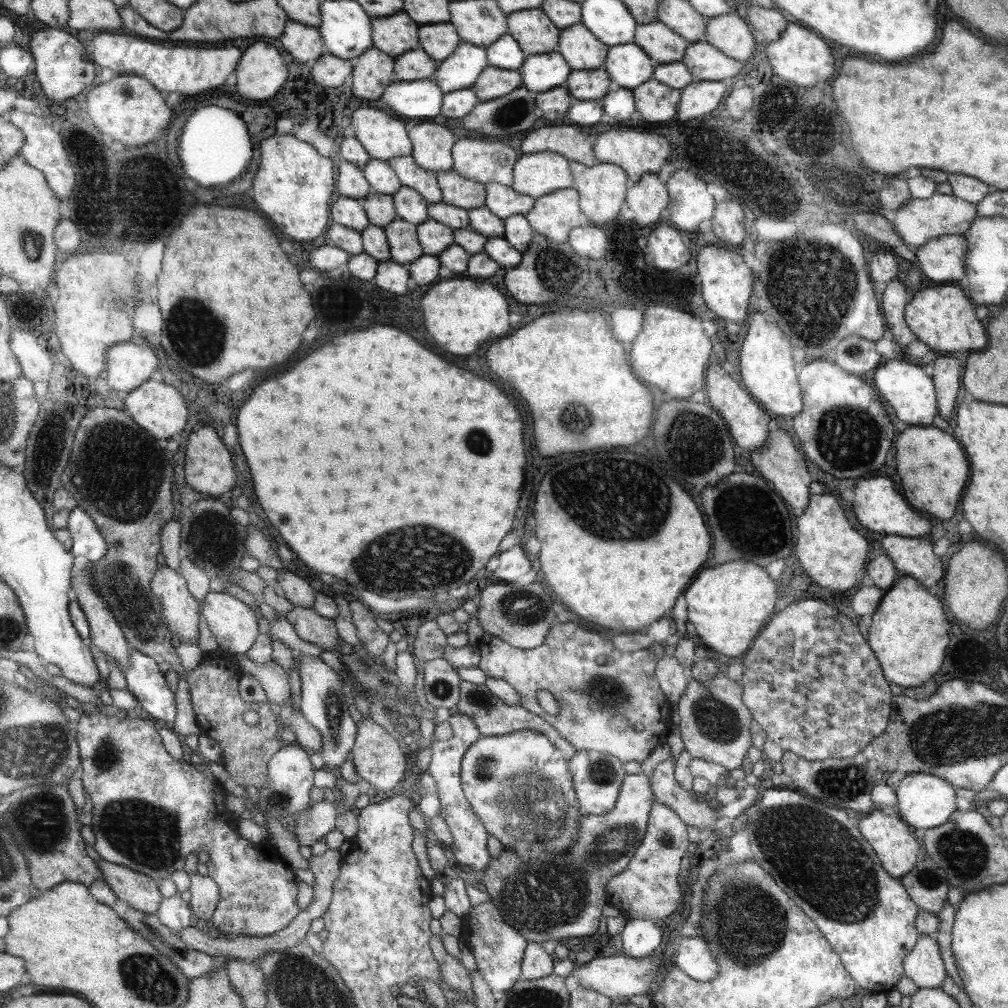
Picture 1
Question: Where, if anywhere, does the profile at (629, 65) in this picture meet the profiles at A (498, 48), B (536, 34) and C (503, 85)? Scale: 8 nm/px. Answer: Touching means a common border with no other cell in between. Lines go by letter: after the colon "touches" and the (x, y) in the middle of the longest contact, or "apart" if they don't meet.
A: apart
B: apart
C: apart

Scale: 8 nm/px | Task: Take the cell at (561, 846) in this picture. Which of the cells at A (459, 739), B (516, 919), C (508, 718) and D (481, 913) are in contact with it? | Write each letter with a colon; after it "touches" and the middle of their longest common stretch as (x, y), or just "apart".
A: touches (462, 790)
B: touches (546, 860)
C: touches (526, 729)
D: apart

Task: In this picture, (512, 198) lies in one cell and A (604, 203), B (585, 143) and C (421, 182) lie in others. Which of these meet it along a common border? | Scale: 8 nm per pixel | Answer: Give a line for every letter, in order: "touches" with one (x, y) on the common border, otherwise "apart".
A: apart
B: apart
C: apart

